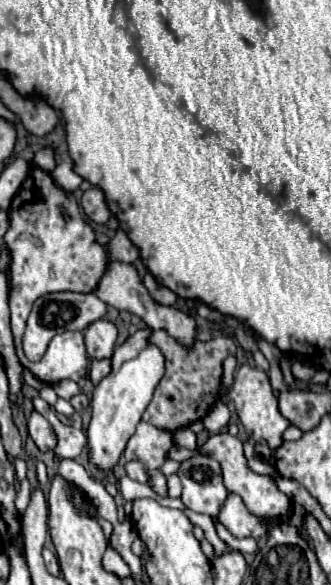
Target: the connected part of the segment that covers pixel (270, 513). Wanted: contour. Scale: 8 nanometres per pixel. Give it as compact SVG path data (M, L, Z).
M218 432L218 434L212 434L202 446L200 446L200 454L208 454L210 458L218 460L220 462L220 468L222 468L222 478L224 478L224 486L228 492L232 494L238 494L246 508L262 518L266 524L278 524L282 522L288 512L290 512L290 506L288 506L288 496L284 492L278 490L276 482L272 476L264 476L264 474L256 474L254 470L250 470L246 458L244 458L244 450L242 450L242 442L236 438L236 436L230 436L228 432Z

